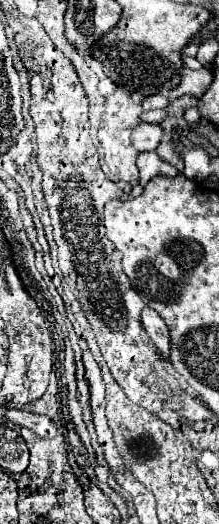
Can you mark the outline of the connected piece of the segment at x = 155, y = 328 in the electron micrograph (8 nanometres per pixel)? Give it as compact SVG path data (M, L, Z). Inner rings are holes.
M145 306L141 312L141 322L143 322L143 328L147 330L151 342L157 346L157 350L161 354L169 356L169 328L165 326L163 318L155 310Z

